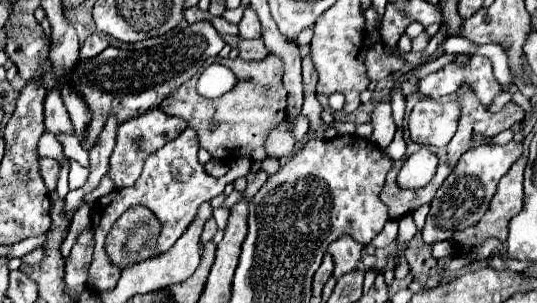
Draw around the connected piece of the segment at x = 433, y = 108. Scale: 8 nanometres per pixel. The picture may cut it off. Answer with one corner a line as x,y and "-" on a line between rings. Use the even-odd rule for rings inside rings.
420,100
410,114
408,132
410,132
412,142
426,144
426,146
446,146
450,138
454,136
456,126
458,126
458,102
442,104
436,100

